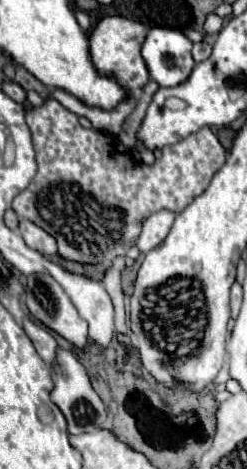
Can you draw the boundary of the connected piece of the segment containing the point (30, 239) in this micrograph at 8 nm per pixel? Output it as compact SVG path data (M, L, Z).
M21 220L19 222L19 232L25 240L25 244L37 252L41 252L43 256L53 256L57 254L57 244L55 238L51 238L43 228L39 228L37 224L33 224L31 220Z

